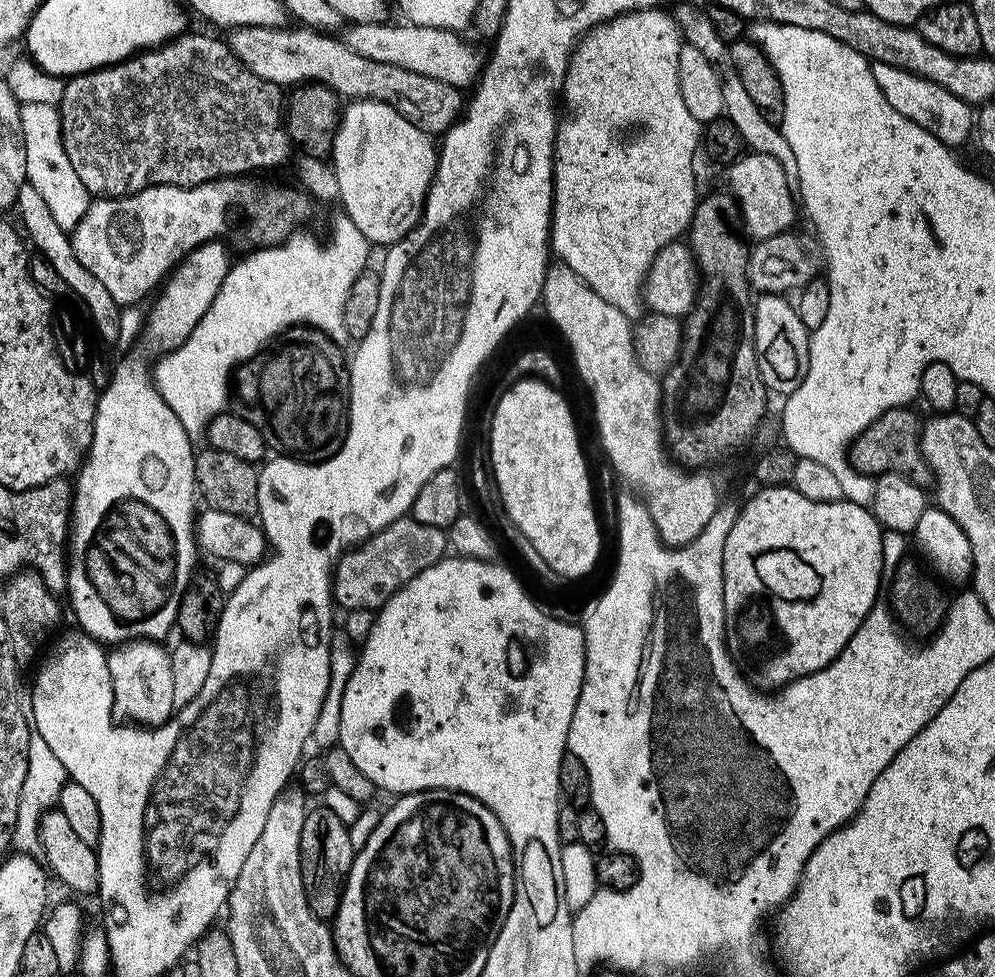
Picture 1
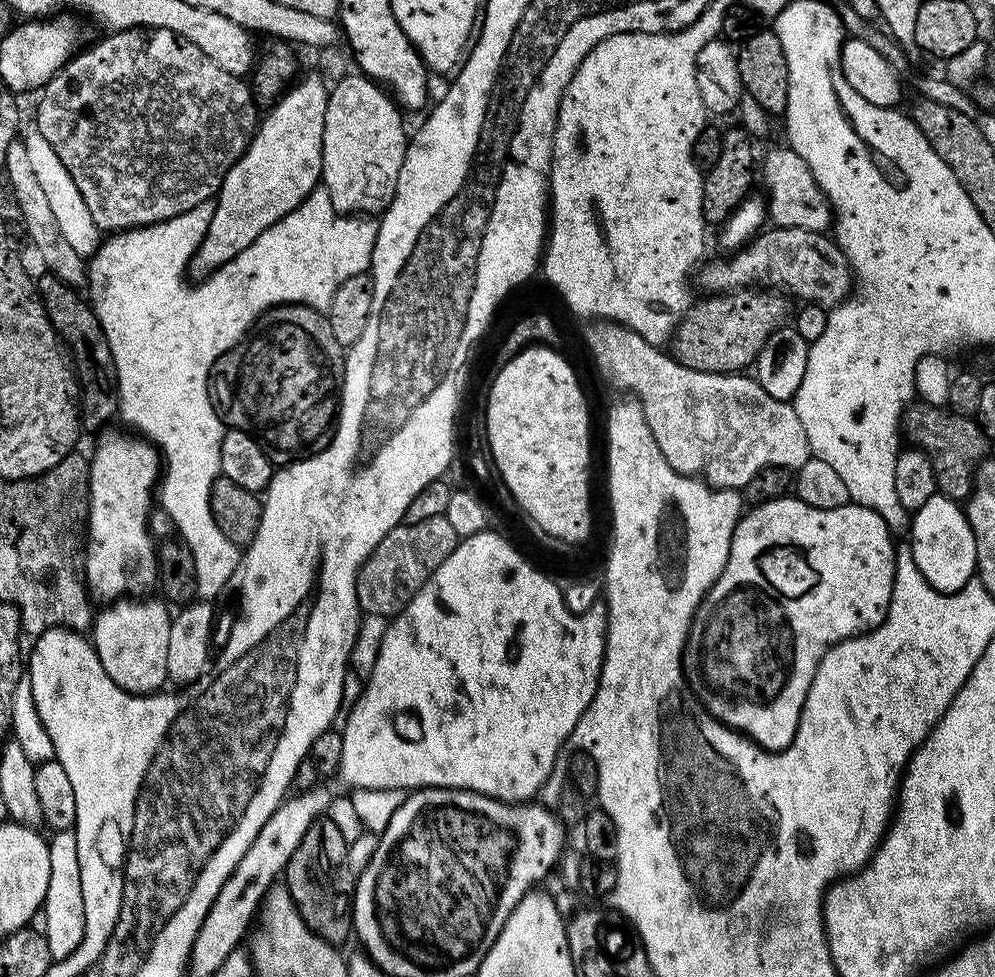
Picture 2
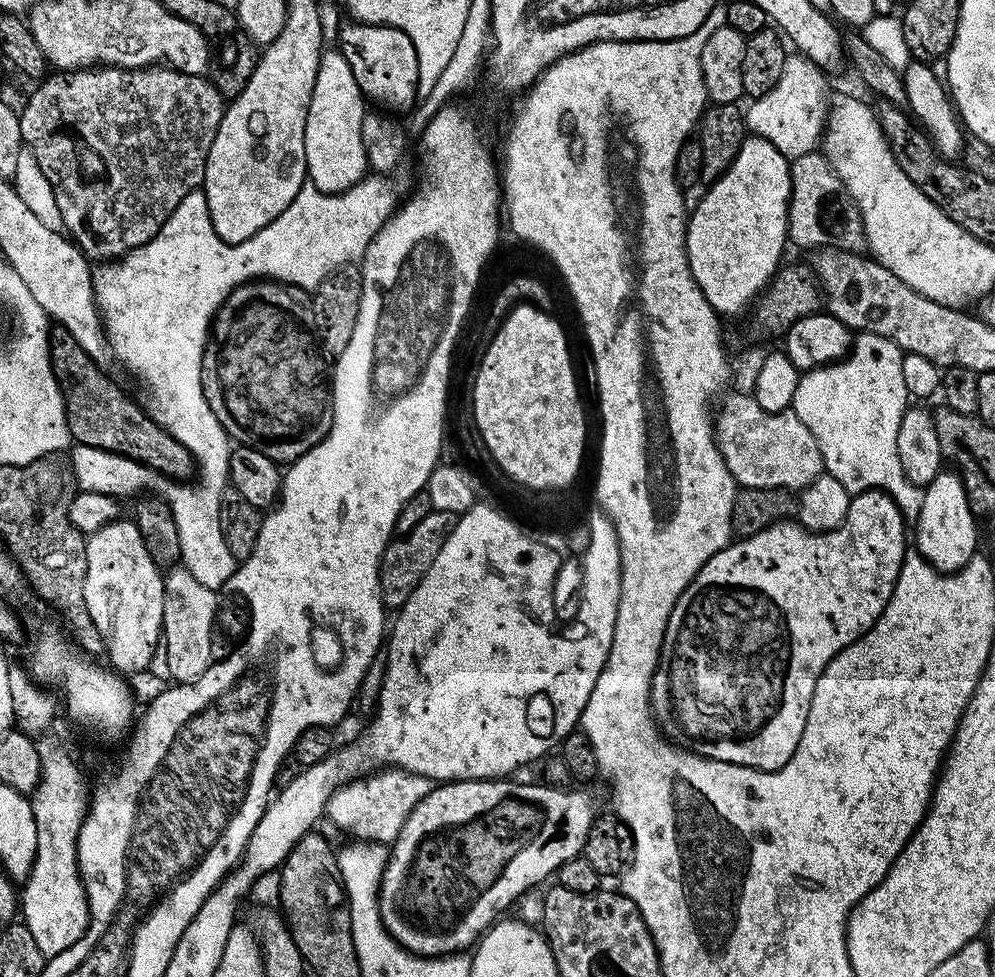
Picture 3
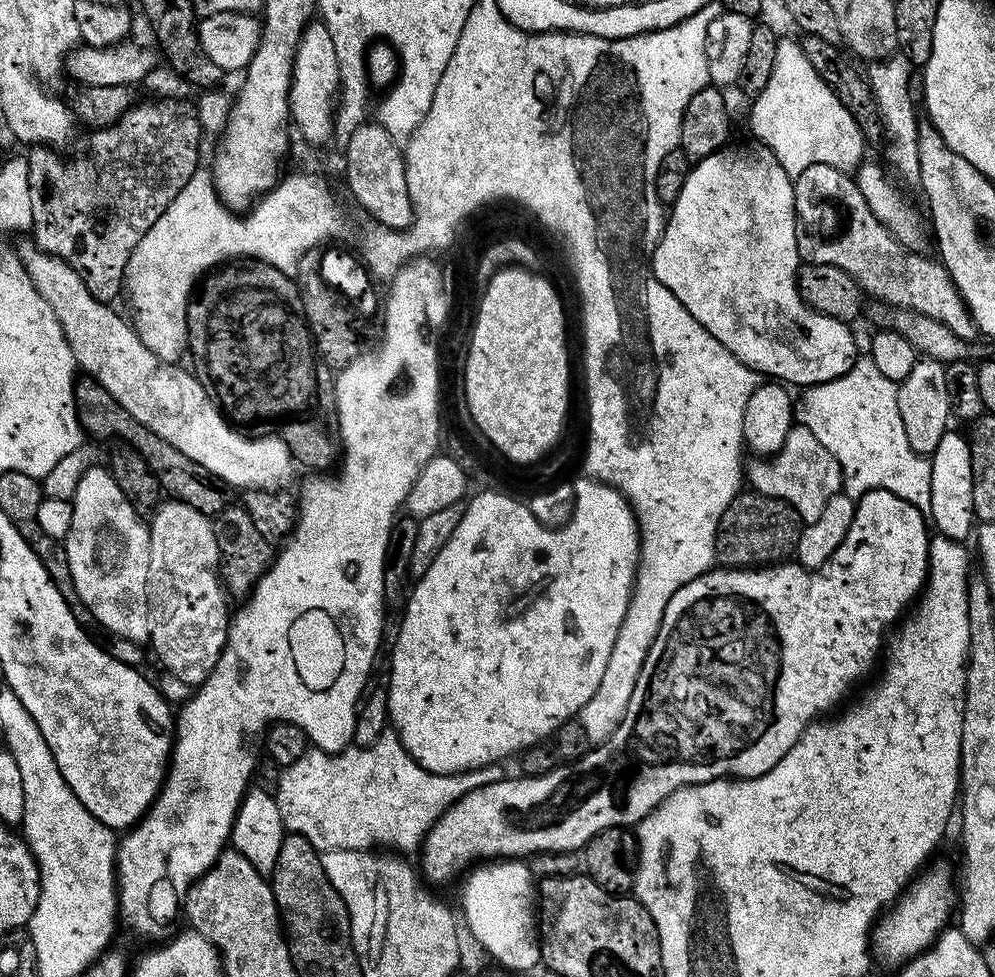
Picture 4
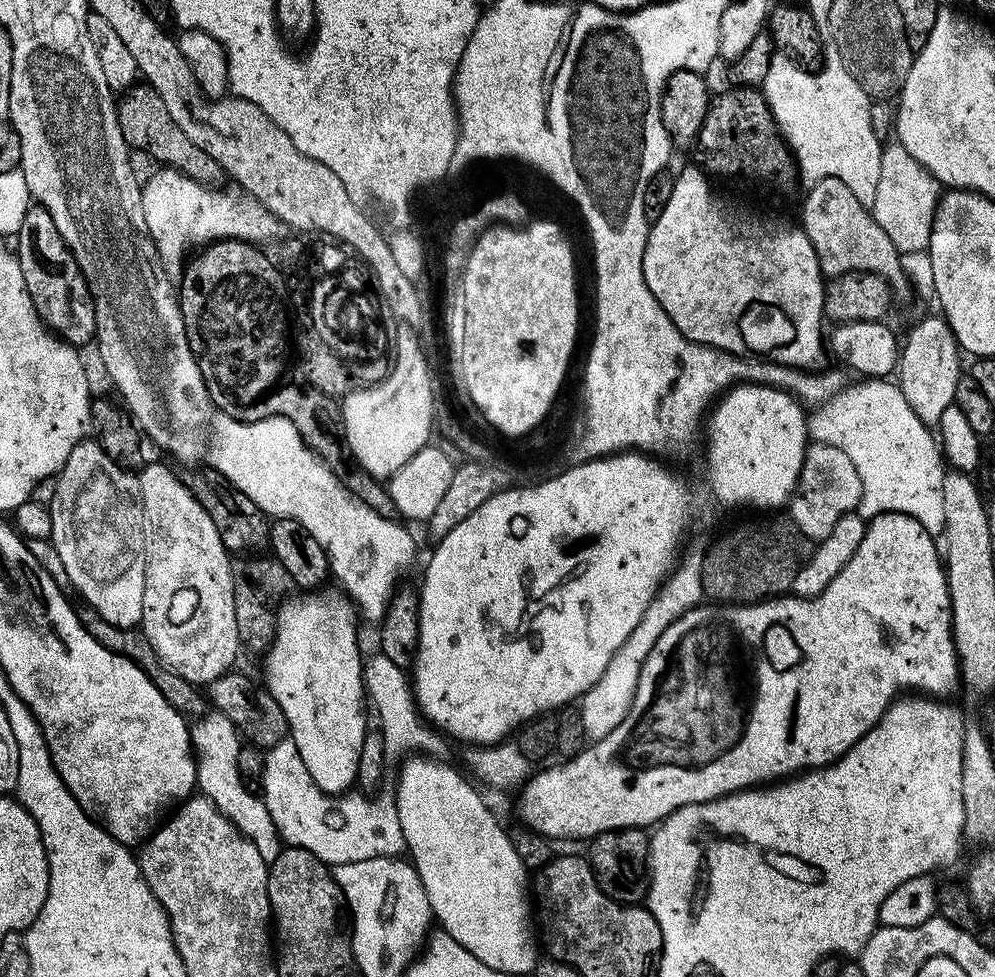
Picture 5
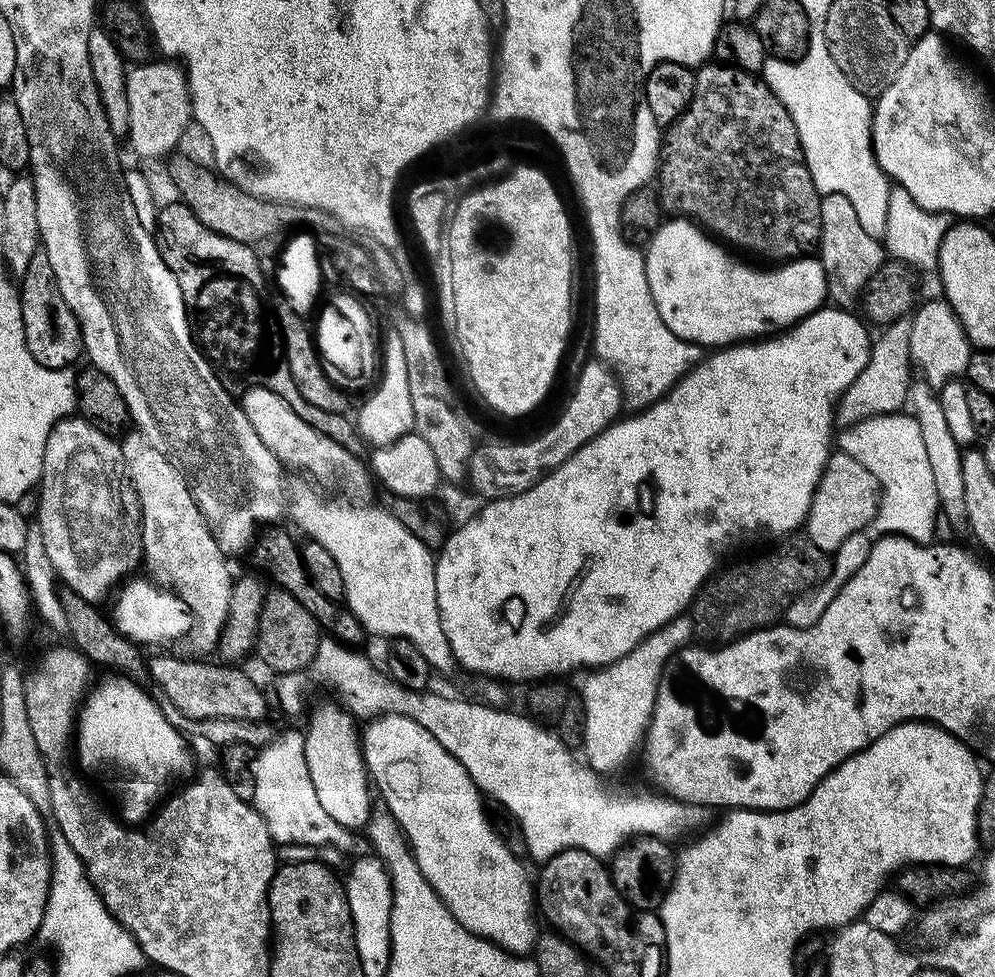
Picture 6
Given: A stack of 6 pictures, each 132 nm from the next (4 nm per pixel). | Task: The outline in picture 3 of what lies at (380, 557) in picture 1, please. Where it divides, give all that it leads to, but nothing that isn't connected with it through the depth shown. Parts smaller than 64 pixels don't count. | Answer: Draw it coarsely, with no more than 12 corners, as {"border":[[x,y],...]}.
{"border":[[433,510],[388,541],[380,601],[398,610],[458,519]]}

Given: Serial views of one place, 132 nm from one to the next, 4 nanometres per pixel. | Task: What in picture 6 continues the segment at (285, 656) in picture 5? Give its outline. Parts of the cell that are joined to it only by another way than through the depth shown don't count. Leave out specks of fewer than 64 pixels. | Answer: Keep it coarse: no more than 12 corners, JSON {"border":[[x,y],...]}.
{"border":[[320,704],[304,732],[318,802],[368,823],[370,777],[351,712]]}

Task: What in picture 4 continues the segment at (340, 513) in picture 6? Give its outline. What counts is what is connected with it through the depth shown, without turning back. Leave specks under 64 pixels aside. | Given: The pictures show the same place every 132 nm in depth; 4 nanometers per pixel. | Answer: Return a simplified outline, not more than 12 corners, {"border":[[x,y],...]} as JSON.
{"border":[[18,248],[77,365],[233,489],[289,487],[278,436],[233,427],[64,260]]}

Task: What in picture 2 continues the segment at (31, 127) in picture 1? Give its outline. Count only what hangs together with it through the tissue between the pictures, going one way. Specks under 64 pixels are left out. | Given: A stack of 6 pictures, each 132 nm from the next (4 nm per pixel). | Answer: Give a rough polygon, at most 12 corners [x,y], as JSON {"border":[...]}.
{"border":[[35,130],[23,133],[30,167],[62,238],[82,257],[101,246],[70,170]]}

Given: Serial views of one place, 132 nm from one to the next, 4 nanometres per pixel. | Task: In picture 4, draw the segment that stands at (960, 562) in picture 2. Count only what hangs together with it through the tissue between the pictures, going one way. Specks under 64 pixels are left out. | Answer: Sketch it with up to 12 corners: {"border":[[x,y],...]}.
{"border":[[944,432],[929,459],[933,527],[965,541],[976,522],[967,437]]}

